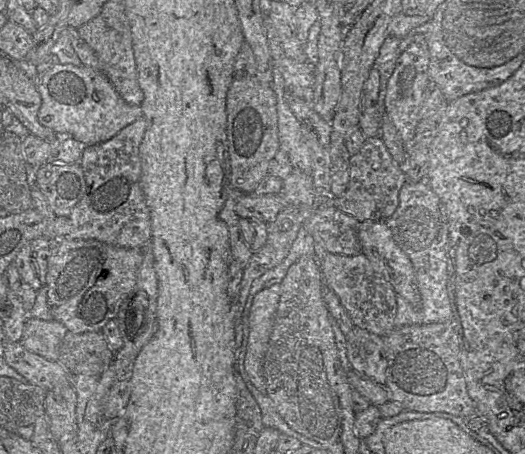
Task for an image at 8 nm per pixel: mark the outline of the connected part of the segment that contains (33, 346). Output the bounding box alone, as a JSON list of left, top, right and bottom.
[20,318,67,362]

